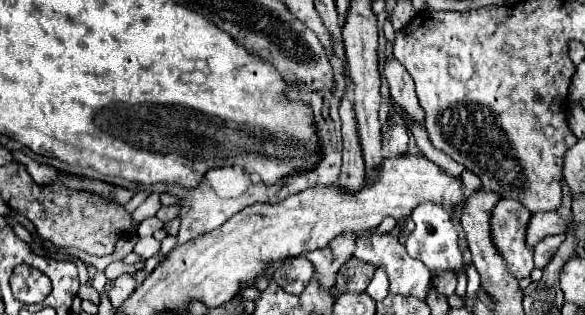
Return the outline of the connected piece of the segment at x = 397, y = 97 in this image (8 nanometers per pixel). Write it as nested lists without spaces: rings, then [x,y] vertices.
[[[395,59],[387,61],[385,63],[385,79],[389,83],[393,103],[399,105],[411,121],[423,125],[425,115],[423,115],[423,109],[419,107],[413,79],[407,75],[407,71],[403,71],[403,65],[399,65]]]

